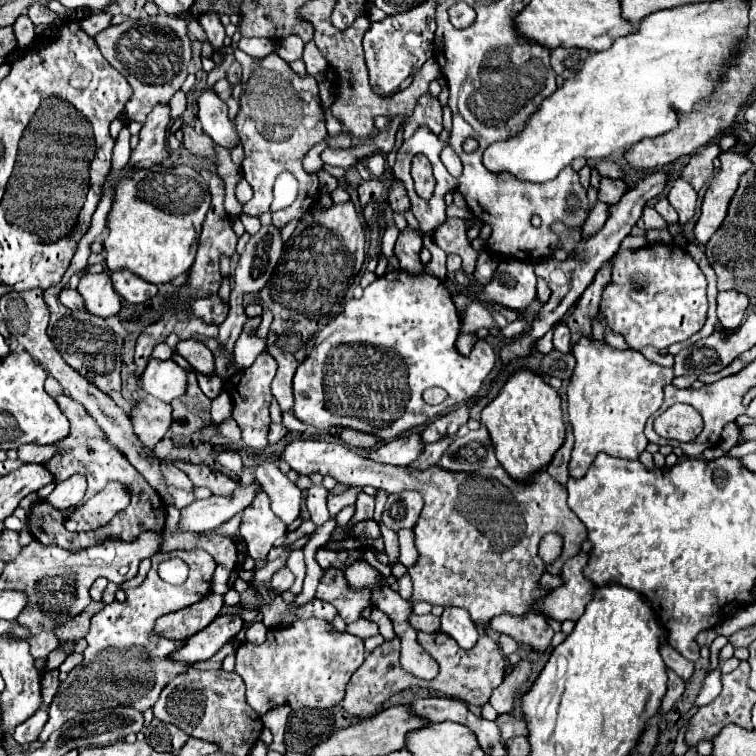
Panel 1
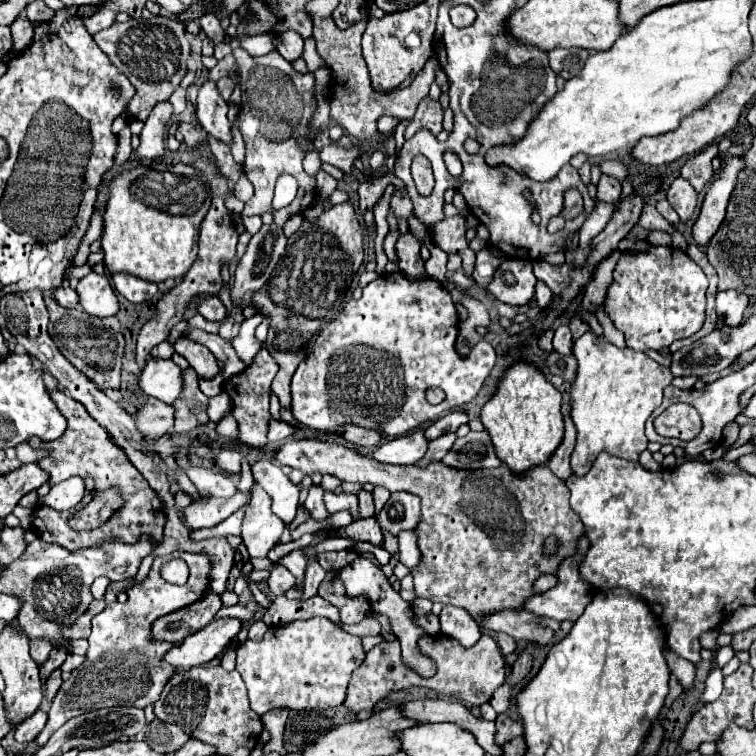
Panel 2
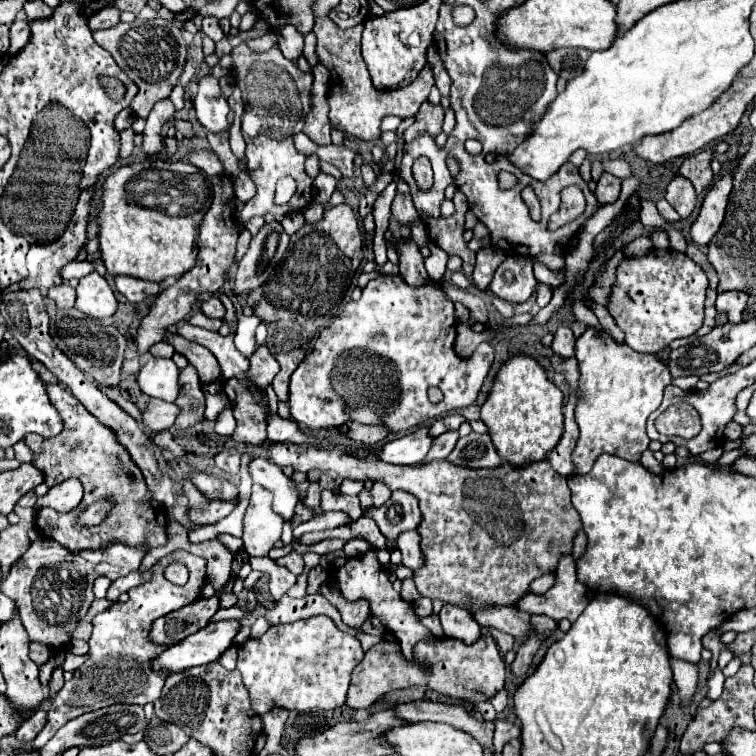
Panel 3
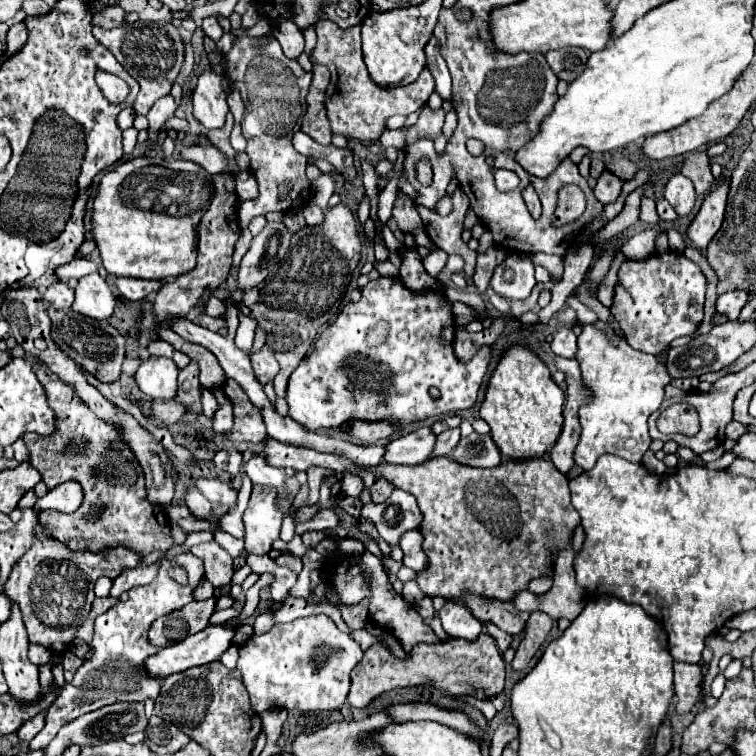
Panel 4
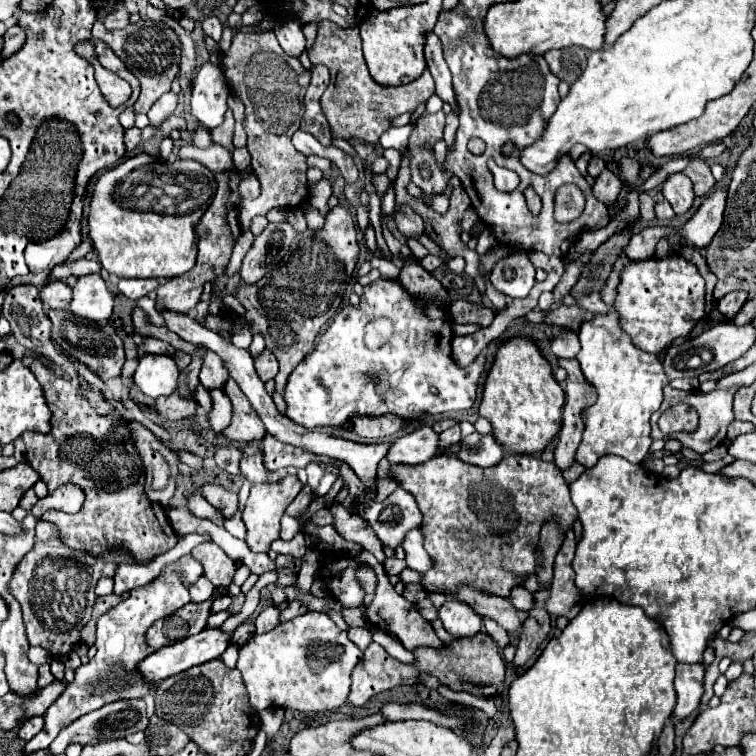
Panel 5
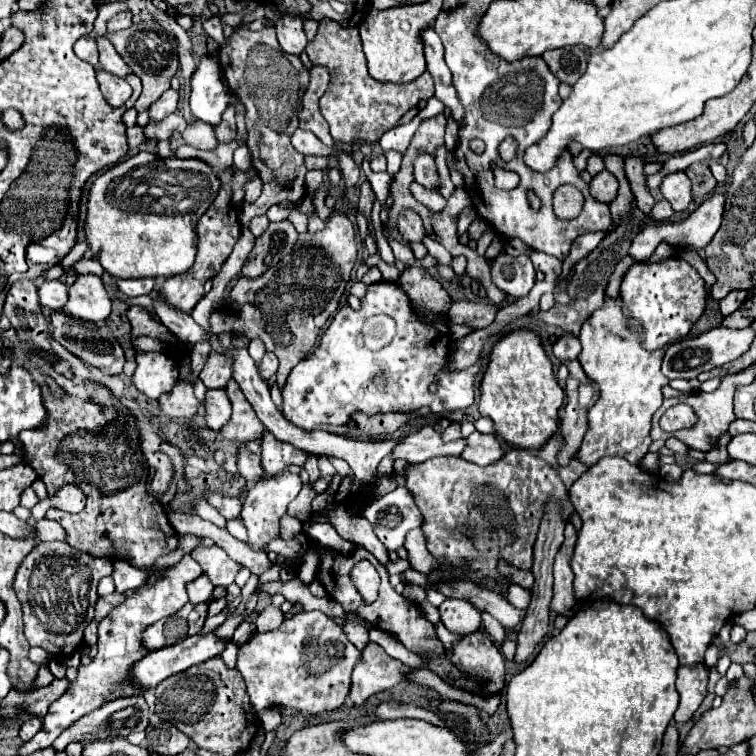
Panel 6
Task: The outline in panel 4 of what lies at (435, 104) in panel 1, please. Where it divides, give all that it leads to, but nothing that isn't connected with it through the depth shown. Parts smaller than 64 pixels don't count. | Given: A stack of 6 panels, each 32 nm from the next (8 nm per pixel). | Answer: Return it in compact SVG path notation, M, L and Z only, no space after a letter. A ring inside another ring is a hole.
M428 104L422 106L422 112L418 116L418 122L412 124L408 128L408 134L406 134L406 144L414 144L416 140L428 136L428 138L436 138L442 134L442 128L444 125L444 110L438 108L438 110L432 110L428 108Z

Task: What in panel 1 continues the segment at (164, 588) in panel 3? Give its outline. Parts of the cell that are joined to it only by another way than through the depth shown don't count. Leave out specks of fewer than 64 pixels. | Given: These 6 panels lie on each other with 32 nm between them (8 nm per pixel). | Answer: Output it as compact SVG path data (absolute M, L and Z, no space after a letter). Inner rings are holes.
M200 548L154 554L152 568L150 568L146 580L140 586L126 590L124 602L114 600L112 604L104 606L98 614L92 616L92 624L86 634L88 646L82 654L84 660L82 660L82 664L72 668L68 678L60 684L58 694L54 696L54 700L48 708L50 720L46 722L46 726L40 734L40 742L46 742L54 730L62 728L62 724L66 724L70 718L74 718L76 714L82 714L82 712L94 712L94 710L116 708L116 706L128 706L138 712L146 712L148 708L152 708L156 704L160 692L176 676L188 672L190 668L196 668L196 670L220 668L222 660L228 654L236 652L236 648L240 646L238 638L232 638L230 642L226 642L210 660L184 664L184 662L174 662L170 656L172 656L172 652L182 648L186 642L166 640L154 632L154 622L160 616L188 608L212 592L214 570L216 570L216 560L206 550L200 550ZM174 556L182 558L190 568L188 580L180 586L166 584L164 580L160 580L158 572L156 572L156 568L162 560L168 560Z

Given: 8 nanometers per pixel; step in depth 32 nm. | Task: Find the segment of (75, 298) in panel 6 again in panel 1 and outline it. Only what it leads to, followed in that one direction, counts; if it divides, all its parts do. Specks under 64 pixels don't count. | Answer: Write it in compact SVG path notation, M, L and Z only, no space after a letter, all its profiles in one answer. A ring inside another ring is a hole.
M104 270L100 274L84 274L78 284L78 292L84 298L86 310L94 316L108 318L116 316L122 308L120 296L110 282L110 272Z

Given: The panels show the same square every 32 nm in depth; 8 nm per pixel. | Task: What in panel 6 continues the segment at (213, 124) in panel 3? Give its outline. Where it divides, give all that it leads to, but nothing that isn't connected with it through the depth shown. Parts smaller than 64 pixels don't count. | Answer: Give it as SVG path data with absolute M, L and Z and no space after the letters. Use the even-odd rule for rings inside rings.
M202 58L192 76L190 108L194 118L218 126L230 100L230 88L222 76L222 66L212 58Z

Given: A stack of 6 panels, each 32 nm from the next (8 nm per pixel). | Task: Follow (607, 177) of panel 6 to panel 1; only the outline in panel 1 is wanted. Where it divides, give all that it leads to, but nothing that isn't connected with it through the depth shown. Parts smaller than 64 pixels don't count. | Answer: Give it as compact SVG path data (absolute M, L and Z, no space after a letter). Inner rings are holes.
M602 178L602 184L600 184L600 190L598 190L598 200L604 202L604 204L616 204L624 192L628 190L626 182L624 180L610 180L610 178Z

